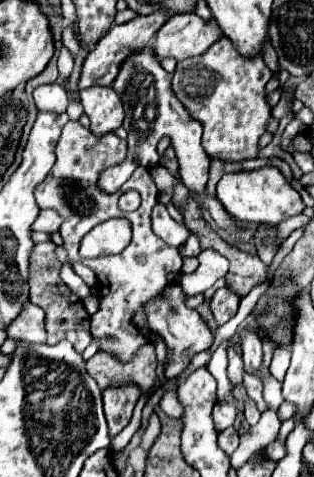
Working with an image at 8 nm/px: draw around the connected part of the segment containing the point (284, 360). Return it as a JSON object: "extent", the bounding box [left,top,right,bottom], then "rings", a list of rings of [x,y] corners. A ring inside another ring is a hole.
{"extent":[270,347,290,381],"rings":[[[276,347],[274,349],[274,357],[272,357],[272,363],[270,363],[270,373],[274,379],[282,381],[284,375],[286,375],[286,369],[290,365],[290,351],[286,347]]]}

